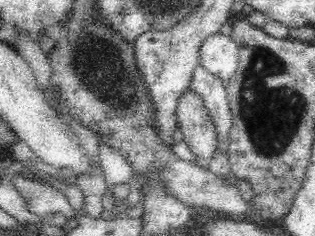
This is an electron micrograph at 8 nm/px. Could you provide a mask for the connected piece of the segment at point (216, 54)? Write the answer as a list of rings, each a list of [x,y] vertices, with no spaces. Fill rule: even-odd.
[[[220,31],[209,35],[199,47],[200,64],[227,86],[237,71],[238,47],[229,35]]]

